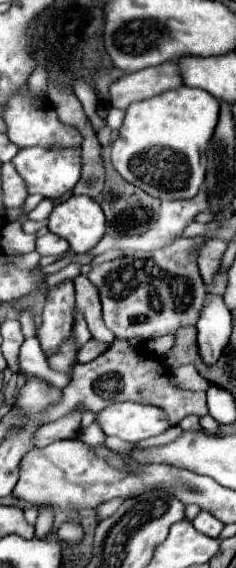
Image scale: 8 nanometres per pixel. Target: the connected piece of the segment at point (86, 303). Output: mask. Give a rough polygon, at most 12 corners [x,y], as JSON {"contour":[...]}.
{"contour":[[84,275],[74,279],[76,307],[92,339],[112,343],[96,287]]}

